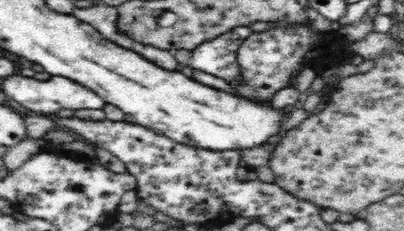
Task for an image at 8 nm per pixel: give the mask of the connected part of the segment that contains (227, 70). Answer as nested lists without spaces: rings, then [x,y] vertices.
[[[232,27],[215,39],[199,44],[192,51],[188,69],[196,68],[223,78],[231,86],[241,81],[237,50],[250,36],[249,27]]]

